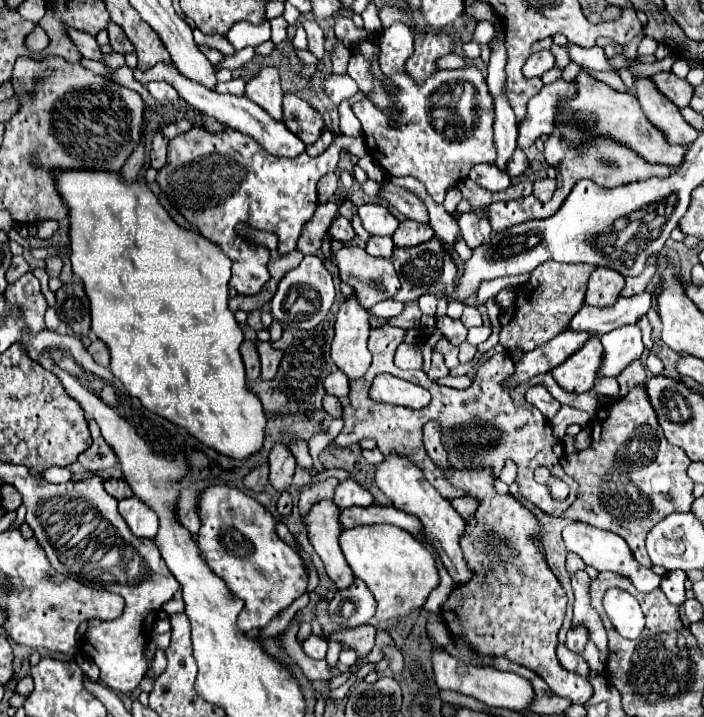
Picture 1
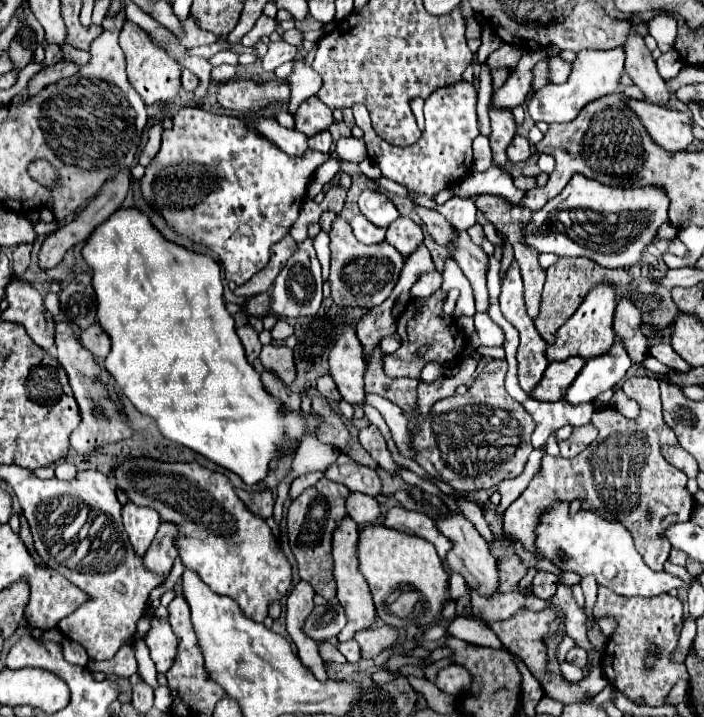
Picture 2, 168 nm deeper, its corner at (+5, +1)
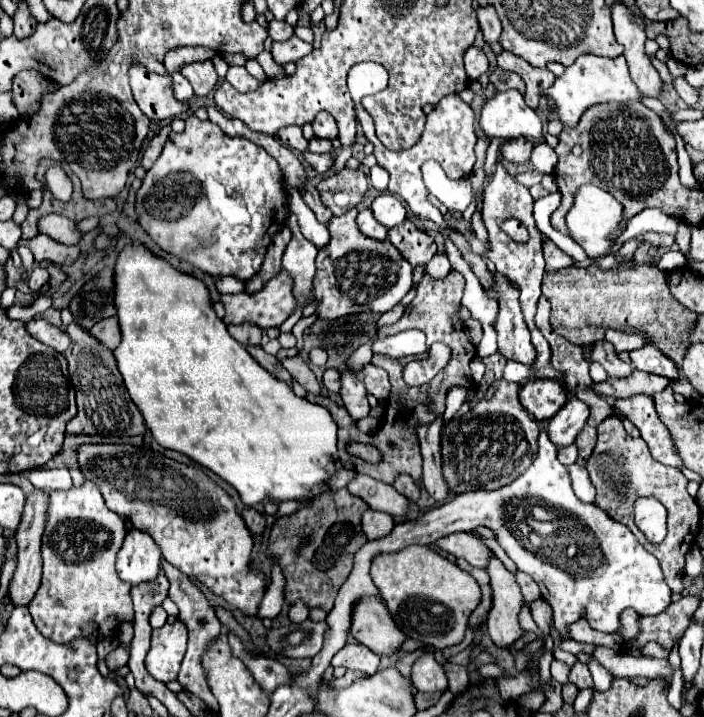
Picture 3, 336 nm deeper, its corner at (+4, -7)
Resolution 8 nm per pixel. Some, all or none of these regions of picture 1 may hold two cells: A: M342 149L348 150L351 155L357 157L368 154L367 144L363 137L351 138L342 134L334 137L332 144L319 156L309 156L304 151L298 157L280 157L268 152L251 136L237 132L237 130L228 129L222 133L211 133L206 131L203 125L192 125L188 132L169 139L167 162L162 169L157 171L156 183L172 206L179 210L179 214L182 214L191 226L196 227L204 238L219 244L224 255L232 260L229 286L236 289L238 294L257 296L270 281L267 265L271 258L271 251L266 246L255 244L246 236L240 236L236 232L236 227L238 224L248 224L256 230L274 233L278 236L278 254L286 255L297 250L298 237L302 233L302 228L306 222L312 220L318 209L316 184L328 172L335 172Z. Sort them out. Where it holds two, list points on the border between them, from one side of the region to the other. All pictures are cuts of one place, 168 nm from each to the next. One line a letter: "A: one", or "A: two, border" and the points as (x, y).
A: one

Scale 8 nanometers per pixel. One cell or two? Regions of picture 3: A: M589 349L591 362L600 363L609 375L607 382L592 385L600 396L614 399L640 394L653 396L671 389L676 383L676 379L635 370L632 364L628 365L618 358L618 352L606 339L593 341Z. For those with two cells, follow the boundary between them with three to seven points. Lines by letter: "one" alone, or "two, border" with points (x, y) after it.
A: two, border (635, 370), (624, 376), (609, 377)

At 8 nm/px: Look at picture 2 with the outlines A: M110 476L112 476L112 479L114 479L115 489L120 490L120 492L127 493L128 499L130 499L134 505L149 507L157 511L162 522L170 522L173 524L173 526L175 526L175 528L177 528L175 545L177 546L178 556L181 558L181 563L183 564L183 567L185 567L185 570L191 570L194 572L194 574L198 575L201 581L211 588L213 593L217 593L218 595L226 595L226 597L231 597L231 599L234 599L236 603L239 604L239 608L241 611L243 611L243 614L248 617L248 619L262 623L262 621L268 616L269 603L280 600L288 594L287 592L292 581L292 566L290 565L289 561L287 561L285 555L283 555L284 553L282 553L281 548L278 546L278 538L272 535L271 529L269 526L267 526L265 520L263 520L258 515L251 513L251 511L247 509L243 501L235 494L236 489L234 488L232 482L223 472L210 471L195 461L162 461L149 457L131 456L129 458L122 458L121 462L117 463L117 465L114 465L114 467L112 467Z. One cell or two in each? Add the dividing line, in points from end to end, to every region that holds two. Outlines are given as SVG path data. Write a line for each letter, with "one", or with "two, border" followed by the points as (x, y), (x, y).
A: one

